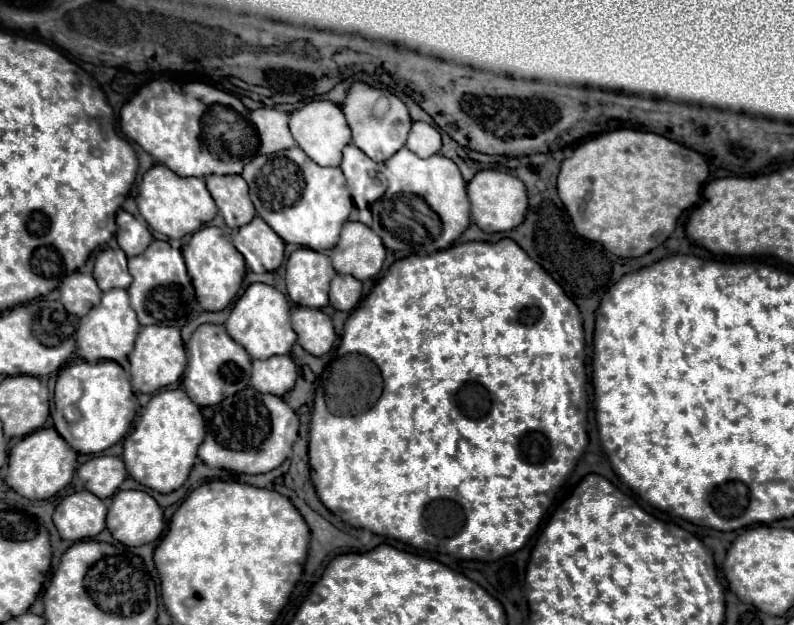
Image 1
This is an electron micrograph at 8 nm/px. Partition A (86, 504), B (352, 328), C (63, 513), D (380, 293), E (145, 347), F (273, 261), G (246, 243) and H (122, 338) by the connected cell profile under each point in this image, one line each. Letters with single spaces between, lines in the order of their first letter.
A C
B D
E
F G
H

